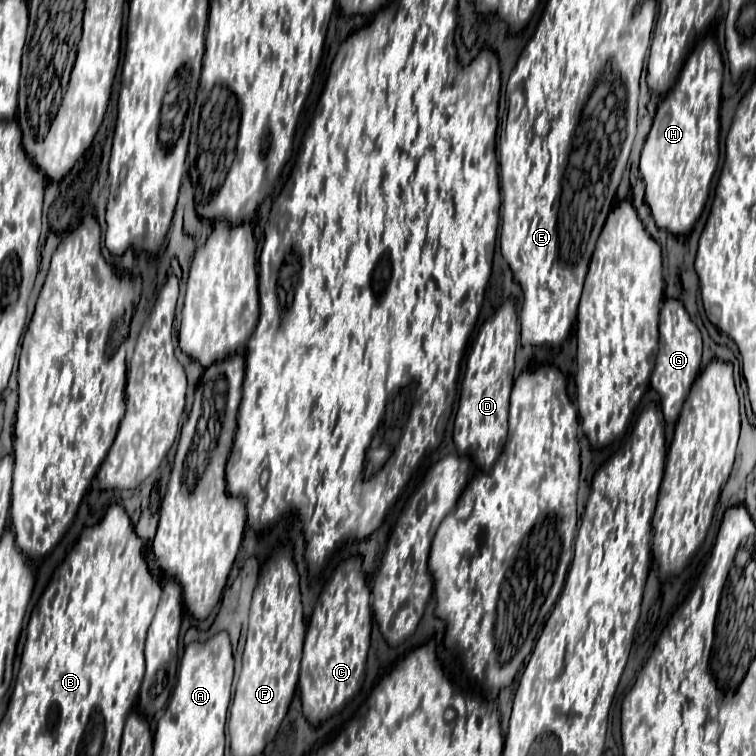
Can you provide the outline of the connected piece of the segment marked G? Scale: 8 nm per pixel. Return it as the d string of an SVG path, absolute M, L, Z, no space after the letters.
M664 299L660 309L660 345L650 385L658 391L662 399L662 413L668 423L676 423L678 419L682 403L690 391L690 385L700 373L700 357L702 357L702 335L698 327L690 321L682 301Z

